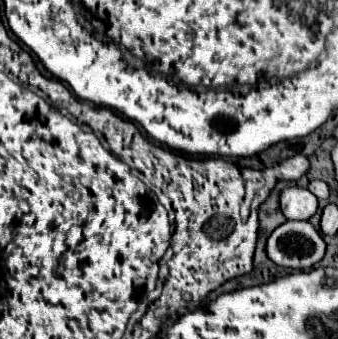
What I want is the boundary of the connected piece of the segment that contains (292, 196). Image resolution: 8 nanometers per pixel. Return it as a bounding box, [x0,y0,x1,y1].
[281,188,317,220]

